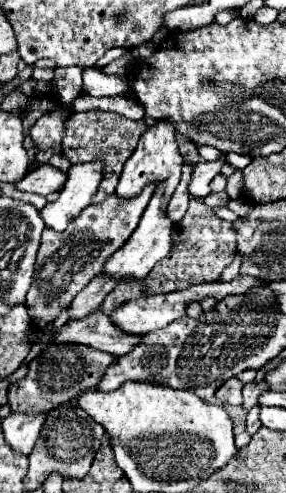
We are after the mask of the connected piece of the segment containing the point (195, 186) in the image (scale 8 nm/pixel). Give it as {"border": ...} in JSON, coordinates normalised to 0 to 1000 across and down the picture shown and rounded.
{"border":[[[780,323],[759,327],[696,327],[689,339],[675,343],[668,371],[661,371],[661,391],[682,400],[724,400],[731,396],[731,367],[773,351],[773,339],[787,335]]]}

